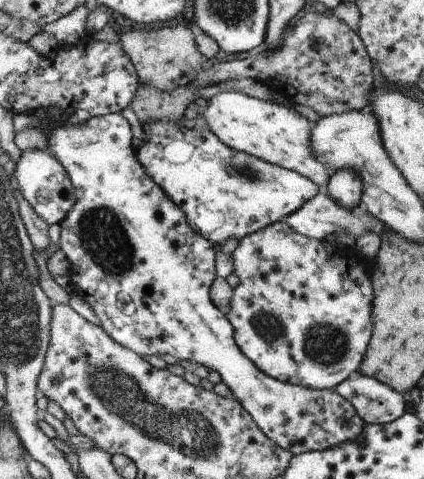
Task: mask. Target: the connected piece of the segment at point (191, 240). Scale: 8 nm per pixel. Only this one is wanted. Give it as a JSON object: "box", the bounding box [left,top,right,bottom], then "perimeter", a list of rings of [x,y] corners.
{"box":[42,113,364,455],"perimeter":[[[112,113],[105,115],[92,116],[82,124],[68,124],[63,122],[53,127],[46,126],[42,129],[42,134],[46,138],[46,148],[50,150],[53,157],[58,161],[58,164],[66,171],[68,180],[72,183],[74,189],[74,204],[72,208],[66,213],[66,216],[59,222],[60,235],[58,238],[58,248],[62,251],[62,254],[68,260],[69,267],[67,268],[67,276],[69,278],[69,290],[78,294],[88,306],[92,309],[92,312],[98,318],[99,325],[104,329],[104,332],[117,342],[120,346],[135,352],[138,356],[172,356],[175,360],[190,360],[190,362],[196,362],[205,366],[207,370],[213,370],[218,376],[218,381],[222,382],[228,390],[231,392],[231,396],[238,401],[238,404],[250,415],[250,418],[254,421],[254,424],[260,429],[262,434],[266,435],[276,446],[290,452],[291,455],[297,455],[308,451],[321,451],[327,448],[332,448],[342,442],[352,442],[352,440],[358,440],[364,423],[358,414],[354,412],[354,408],[350,402],[348,402],[342,396],[338,396],[334,389],[311,389],[300,385],[293,385],[287,382],[280,382],[275,378],[269,377],[267,374],[260,372],[255,366],[238,350],[236,344],[234,344],[233,330],[221,310],[218,310],[210,300],[209,286],[216,277],[214,272],[214,253],[215,248],[211,242],[208,242],[206,238],[202,238],[200,234],[196,234],[182,210],[170,202],[170,198],[146,176],[144,169],[140,166],[139,161],[134,156],[133,146],[134,138],[130,134],[130,126],[122,114]]]}

